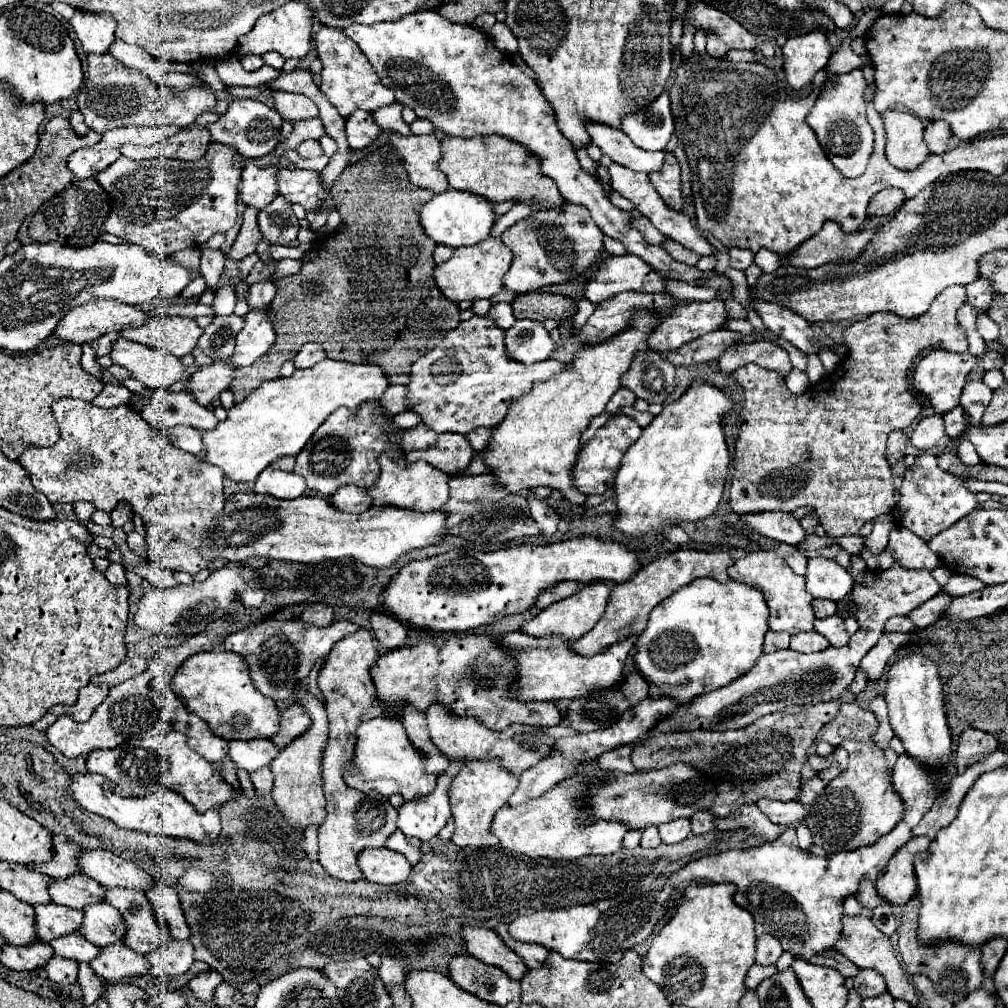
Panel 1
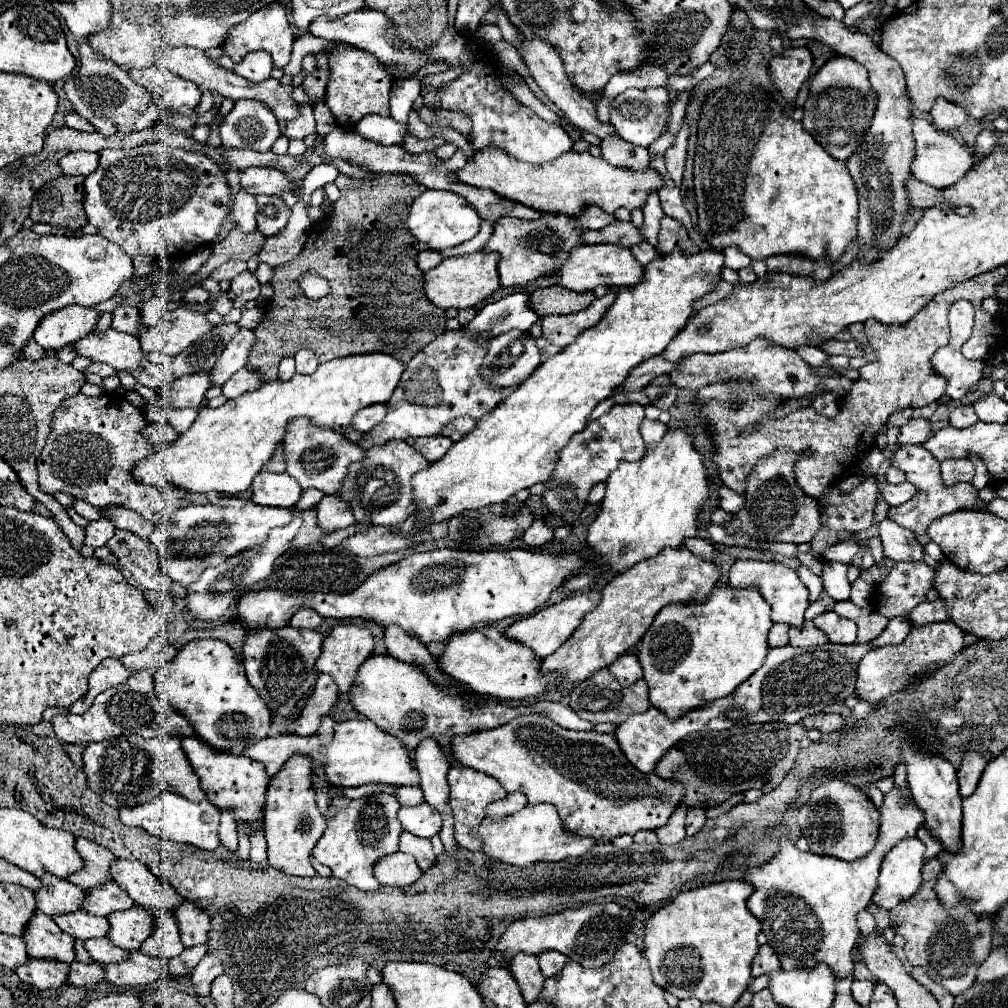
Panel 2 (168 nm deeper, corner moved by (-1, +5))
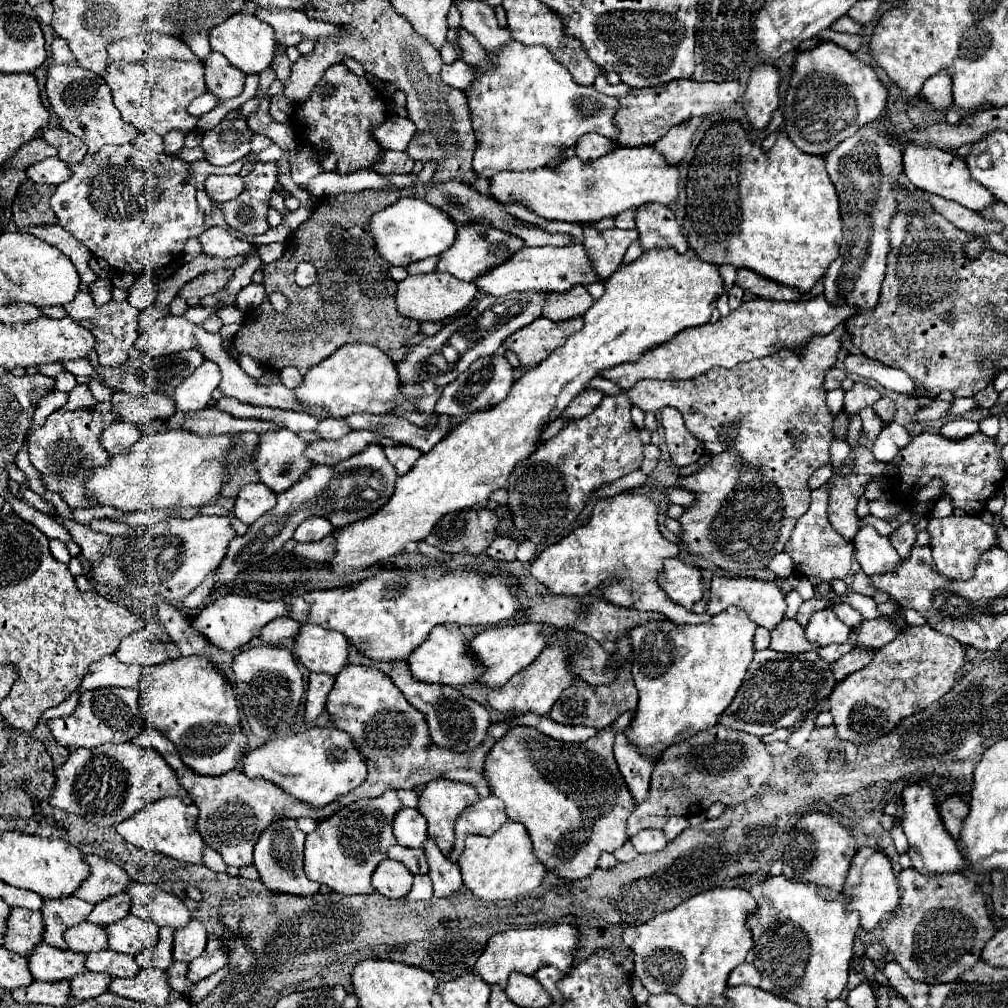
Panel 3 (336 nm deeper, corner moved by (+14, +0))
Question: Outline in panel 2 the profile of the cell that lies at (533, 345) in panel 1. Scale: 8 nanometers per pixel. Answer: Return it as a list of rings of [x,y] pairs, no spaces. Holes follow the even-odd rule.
[[[511,330],[489,342],[479,374],[497,388],[511,388],[527,380],[539,364],[541,354],[529,332]]]

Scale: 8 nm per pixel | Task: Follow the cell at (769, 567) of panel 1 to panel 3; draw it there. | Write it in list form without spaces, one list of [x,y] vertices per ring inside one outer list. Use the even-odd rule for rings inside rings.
[[[714,577],[712,595],[710,595],[706,611],[710,615],[716,615],[720,611],[726,611],[730,605],[738,605],[740,609],[744,609],[756,625],[766,627],[768,631],[772,631],[784,619],[784,613],[786,613],[784,595],[774,585],[774,581],[762,581],[762,579],[754,579],[754,577]]]

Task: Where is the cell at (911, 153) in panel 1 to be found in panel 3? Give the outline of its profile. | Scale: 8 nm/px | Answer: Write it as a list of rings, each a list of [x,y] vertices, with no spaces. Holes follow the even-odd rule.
[[[910,143],[910,145],[904,147],[904,173],[910,179],[910,183],[916,185],[918,189],[940,195],[940,197],[946,197],[948,201],[956,201],[956,203],[972,209],[972,211],[980,211],[988,203],[994,203],[994,195],[988,189],[980,187],[980,183],[976,183],[972,179],[966,161],[956,157],[950,151]]]

